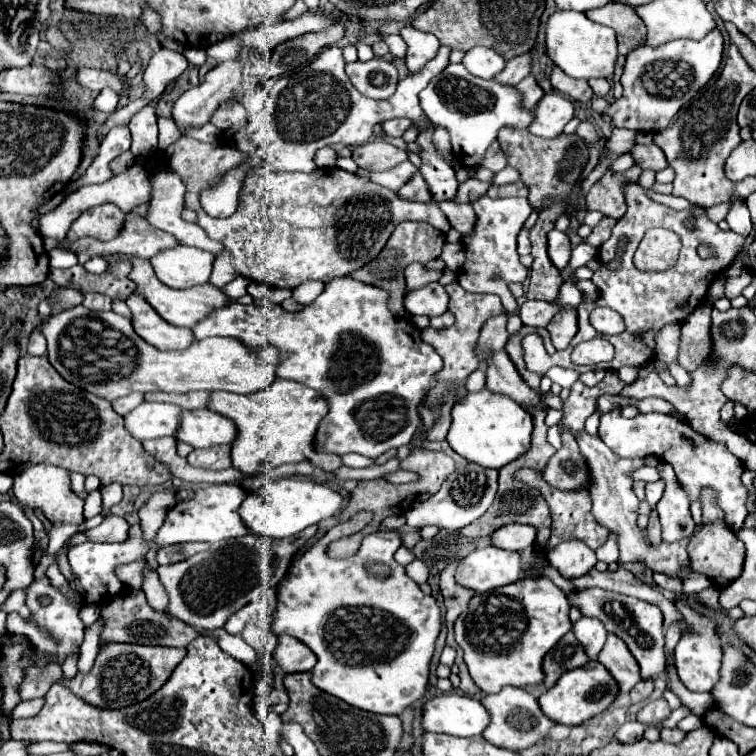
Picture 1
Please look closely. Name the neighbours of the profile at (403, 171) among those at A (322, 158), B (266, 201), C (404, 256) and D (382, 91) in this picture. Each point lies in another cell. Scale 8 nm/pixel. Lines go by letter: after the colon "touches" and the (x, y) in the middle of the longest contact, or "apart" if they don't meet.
A: apart
B: touches (381, 185)
C: apart
D: apart

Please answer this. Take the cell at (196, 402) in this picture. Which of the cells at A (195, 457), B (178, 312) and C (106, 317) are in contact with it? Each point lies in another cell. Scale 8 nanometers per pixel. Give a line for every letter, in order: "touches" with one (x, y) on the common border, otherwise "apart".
A: apart
B: apart
C: touches (177, 392)

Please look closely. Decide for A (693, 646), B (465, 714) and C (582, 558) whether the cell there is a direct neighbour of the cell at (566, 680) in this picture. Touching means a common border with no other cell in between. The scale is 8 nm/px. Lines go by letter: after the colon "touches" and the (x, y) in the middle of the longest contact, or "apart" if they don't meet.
A: apart
B: apart
C: apart

